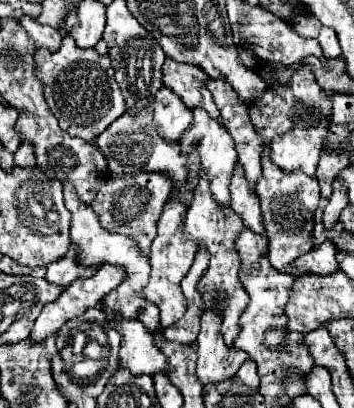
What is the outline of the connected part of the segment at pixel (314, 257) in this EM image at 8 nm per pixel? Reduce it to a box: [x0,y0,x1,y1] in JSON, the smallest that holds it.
[293,241,337,279]

